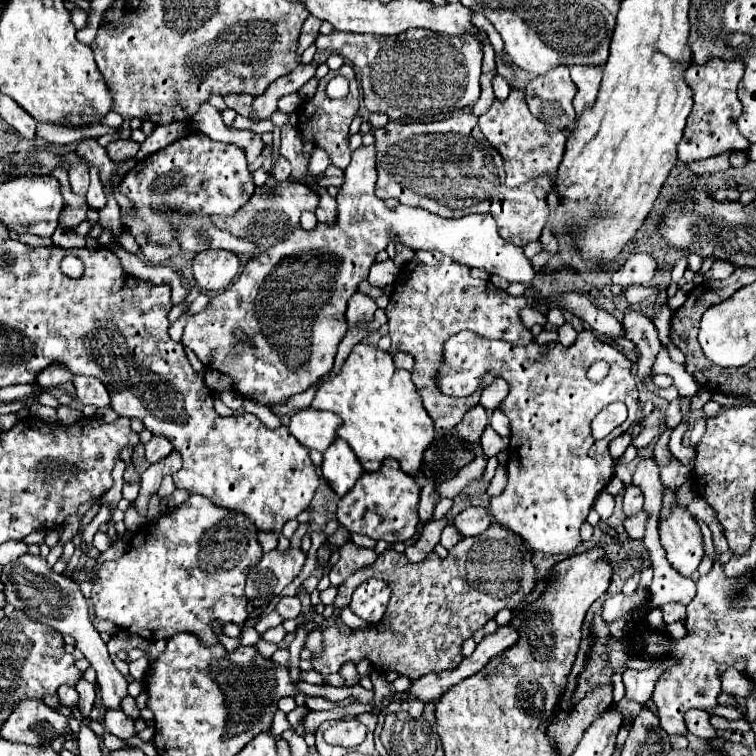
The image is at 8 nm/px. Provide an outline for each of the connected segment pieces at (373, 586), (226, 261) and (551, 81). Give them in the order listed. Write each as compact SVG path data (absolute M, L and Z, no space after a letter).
M370 579L370 581L364 581L354 591L348 607L360 619L364 619L368 623L378 623L386 611L390 595L392 595L392 591L384 581Z
M202 251L192 263L196 287L204 291L224 291L238 275L238 269L240 259L230 251Z
M558 65L544 75L538 75L526 85L526 103L534 117L542 123L568 129L576 119L572 99L576 95L576 85L570 79L570 69Z

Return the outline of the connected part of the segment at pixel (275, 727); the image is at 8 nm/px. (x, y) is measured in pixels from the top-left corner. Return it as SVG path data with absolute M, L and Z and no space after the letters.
M277 710L274 715L274 719L271 725L271 733L274 737L281 735L282 732L291 728L290 723L287 720L286 714Z

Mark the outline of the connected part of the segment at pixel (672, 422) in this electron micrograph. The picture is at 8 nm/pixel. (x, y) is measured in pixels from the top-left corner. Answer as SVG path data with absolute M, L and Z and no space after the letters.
M674 399L674 401L668 405L666 413L664 413L664 427L666 427L666 429L674 429L674 427L680 423L680 419L682 419L682 415L680 415L680 401Z

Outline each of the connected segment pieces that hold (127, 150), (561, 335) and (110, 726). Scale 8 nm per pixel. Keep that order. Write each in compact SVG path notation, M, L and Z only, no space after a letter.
M118 139L118 141L112 141L106 145L106 151L108 151L108 157L112 161L126 161L130 157L134 157L134 153L140 149L138 143L132 143L130 139Z
M565 322L562 327L558 328L558 339L563 344L563 346L570 346L577 337L577 332L571 324Z
M114 709L114 711L106 711L104 715L104 727L120 737L120 739L130 739L134 737L134 719L124 715L120 709Z

